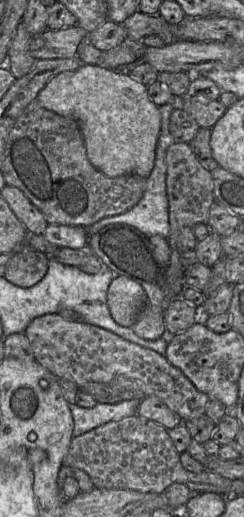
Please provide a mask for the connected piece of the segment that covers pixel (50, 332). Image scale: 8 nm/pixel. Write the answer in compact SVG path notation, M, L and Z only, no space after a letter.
M54 313L45 314L32 320L24 334L30 342L35 360L59 379L69 380L78 388L88 382L107 384L119 376L124 376L144 383L146 386L146 396L155 396L158 398L172 412L176 413L183 422L205 414L206 405L210 400L208 395L199 391L180 369L169 363L164 355L125 340L109 330L86 322L70 321L58 313Z

